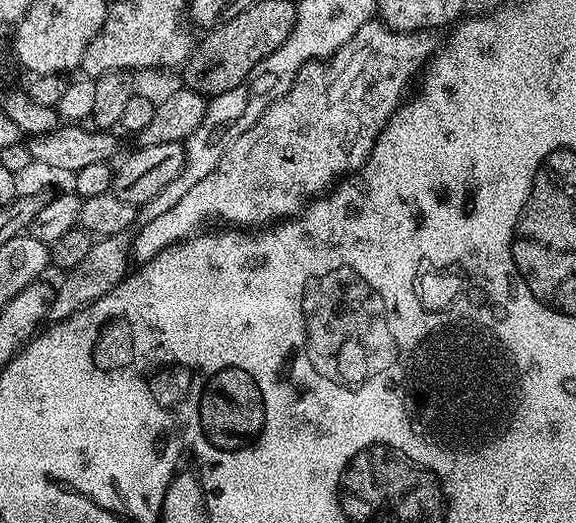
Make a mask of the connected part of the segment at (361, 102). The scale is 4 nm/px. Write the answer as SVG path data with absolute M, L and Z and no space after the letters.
M372 21L361 25L361 29L357 29L357 33L353 33L353 37L349 42L341 49L337 49L337 53L332 55L330 59L306 63L297 73L289 93L285 93L285 97L273 101L273 105L269 105L269 109L265 109L265 113L261 113L261 117L252 127L245 129L245 133L241 133L241 137L237 137L237 141L233 141L227 146L221 161L217 161L217 165L213 169L213 173L209 173L209 177L197 181L197 185L193 185L193 189L189 189L189 193L185 193L185 197L181 197L181 201L177 201L177 205L173 205L173 209L161 213L161 217L153 217L153 221L143 223L138 228L139 233L136 232L131 240L130 258L139 265L150 263L153 257L157 257L157 253L169 249L174 243L184 243L191 236L200 234L204 230L203 223L209 222L210 219L220 219L223 222L220 224L230 225L235 229L266 228L268 225L274 225L284 219L290 219L298 215L312 197L318 197L332 190L333 184L340 177L355 174L359 168L365 166L368 157L371 155L373 145L379 140L379 134L385 129L385 125L389 120L394 117L396 109L404 102L405 96L408 94L408 92L406 93L407 82L415 74L416 78L431 62L431 56L436 54L437 43L435 45L433 36L434 34L431 31L395 31L391 27L385 26L382 21Z

